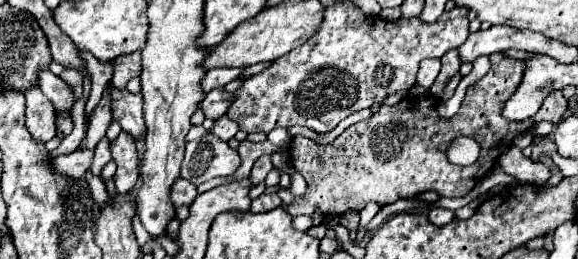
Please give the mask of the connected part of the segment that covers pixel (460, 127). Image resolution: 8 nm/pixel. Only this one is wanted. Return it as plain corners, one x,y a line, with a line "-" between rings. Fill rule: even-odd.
492,53
490,63
490,71
468,87
460,111
450,119
438,117
438,101
428,93
408,95
398,105
382,107
370,119
350,125
330,145
318,145
300,135
294,137
290,145
290,161
306,179
308,189
302,197
294,197
290,205
282,203
284,211
294,217
302,213
312,215
312,211
334,217
344,211
362,211
370,201
390,205
424,191
436,191
440,197
466,197
494,167
498,153
508,149
512,139
518,133
528,131
534,123
532,117
526,121
508,121
502,117
504,101
508,101
520,85
526,61
512,59
506,53
-
458,135
468,135
482,147
480,159
470,167
452,165
446,157
448,145

